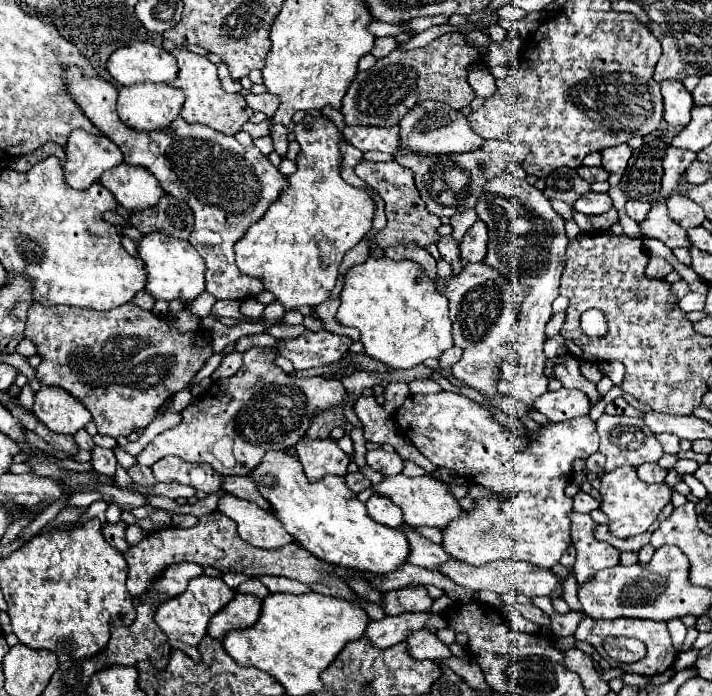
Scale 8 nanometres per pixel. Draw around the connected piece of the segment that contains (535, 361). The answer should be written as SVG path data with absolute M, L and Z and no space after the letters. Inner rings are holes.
M501 173L497 175L497 179L489 179L489 183L485 185L485 191L479 195L475 211L479 215L479 219L487 225L489 229L489 251L485 257L485 263L497 271L501 271L509 281L519 281L521 285L531 287L527 299L519 305L519 321L517 321L517 341L519 345L515 347L515 351L519 353L521 365L519 365L519 373L517 377L509 383L509 381L499 381L499 391L503 395L515 397L519 401L523 401L529 409L533 407L533 403L547 391L547 375L543 373L545 369L545 361L547 357L543 355L543 343L545 343L545 325L551 319L551 305L559 295L559 279L565 267L565 247L567 247L567 237L565 237L565 223L563 219L553 211L549 199L533 185L527 183L527 179L517 179L511 173Z

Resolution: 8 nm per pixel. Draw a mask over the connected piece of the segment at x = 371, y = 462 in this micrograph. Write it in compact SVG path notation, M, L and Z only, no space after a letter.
M373 449L373 451L367 451L365 459L367 459L367 465L379 471L381 475L397 475L405 467L403 459L395 451L387 453L383 449Z

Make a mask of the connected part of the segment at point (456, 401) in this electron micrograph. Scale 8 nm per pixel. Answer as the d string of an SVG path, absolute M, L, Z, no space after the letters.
M441 391L435 395L409 395L405 403L395 411L395 421L405 431L409 441L429 461L455 471L457 475L465 477L475 485L483 485L485 489L493 491L503 499L497 501L495 497L481 497L477 499L471 511L463 511L459 519L449 521L449 525L443 529L443 549L453 559L465 561L469 565L485 565L503 559L521 559L545 569L551 569L561 559L561 555L567 551L571 543L573 499L565 497L563 493L573 471L571 463L575 459L587 459L599 447L599 435L589 415L561 423L549 423L541 429L539 435L529 435L527 441L527 437L497 425L489 409L481 407L479 403L467 399L461 393Z

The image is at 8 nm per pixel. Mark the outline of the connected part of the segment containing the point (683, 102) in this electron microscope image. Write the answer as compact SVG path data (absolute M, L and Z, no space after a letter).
M665 79L661 83L661 91L665 99L663 119L669 123L669 127L683 129L691 119L691 109L693 109L691 93L683 87L681 81L673 81L673 79Z

